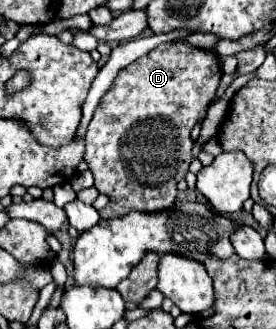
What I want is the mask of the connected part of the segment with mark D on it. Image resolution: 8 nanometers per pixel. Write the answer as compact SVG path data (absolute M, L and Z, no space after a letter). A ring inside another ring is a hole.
M170 43L158 45L118 73L112 89L98 103L86 133L84 159L94 173L94 187L110 197L110 203L100 211L102 219L122 217L130 211L162 213L174 207L176 185L184 179L190 165L190 131L206 117L208 105L216 97L220 77L220 61L216 55L190 45Z

